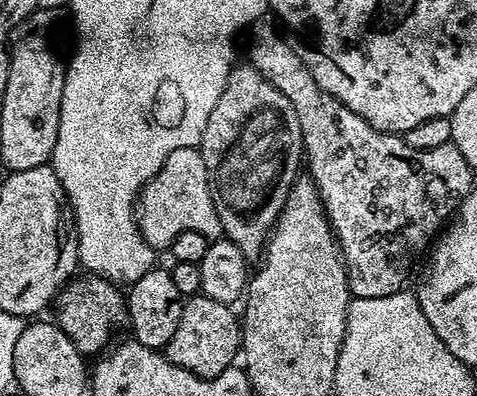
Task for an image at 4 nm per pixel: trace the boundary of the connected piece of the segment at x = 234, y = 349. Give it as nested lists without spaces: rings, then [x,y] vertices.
[[[200,294],[188,297],[181,306],[179,326],[171,334],[171,342],[165,345],[163,355],[175,366],[191,370],[201,380],[223,374],[241,352],[241,320],[233,311],[230,305]]]

